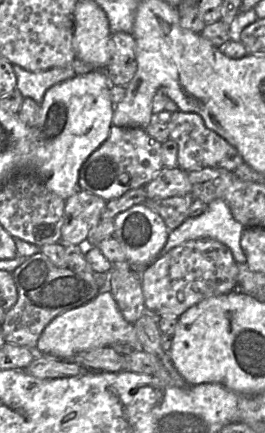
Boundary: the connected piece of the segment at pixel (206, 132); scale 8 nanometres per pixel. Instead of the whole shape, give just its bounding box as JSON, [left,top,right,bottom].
[168,111,244,171]

